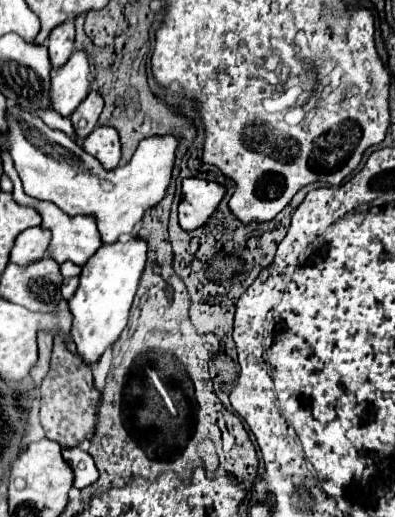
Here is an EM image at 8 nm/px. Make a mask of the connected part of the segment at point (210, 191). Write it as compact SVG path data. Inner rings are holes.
M201 178L183 180L183 200L179 204L179 224L183 230L195 230L209 222L227 188L219 182Z

